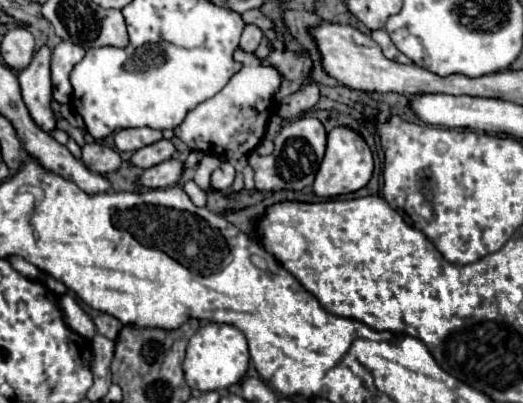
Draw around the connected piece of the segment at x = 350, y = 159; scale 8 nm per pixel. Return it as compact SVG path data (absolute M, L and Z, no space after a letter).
M334 127L328 133L326 155L316 173L312 193L320 199L328 199L328 197L340 197L340 195L360 191L362 187L368 185L368 181L372 177L372 169L374 169L374 161L372 161L372 153L370 153L366 141L348 127Z

